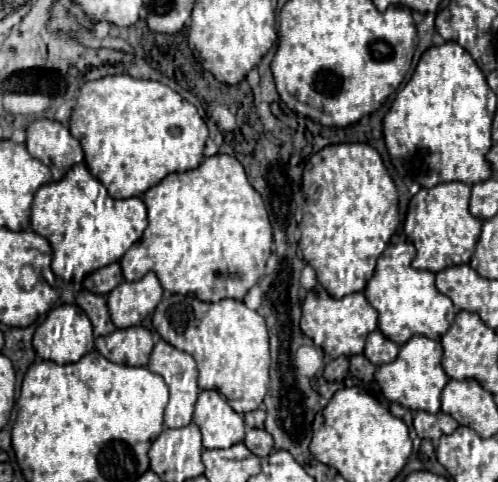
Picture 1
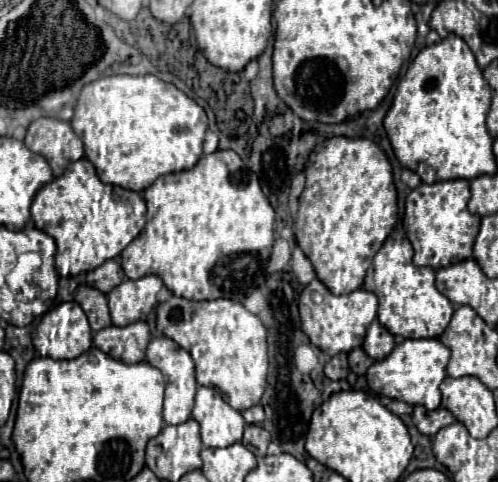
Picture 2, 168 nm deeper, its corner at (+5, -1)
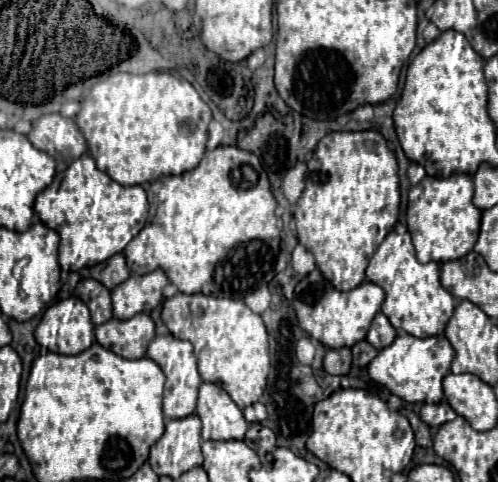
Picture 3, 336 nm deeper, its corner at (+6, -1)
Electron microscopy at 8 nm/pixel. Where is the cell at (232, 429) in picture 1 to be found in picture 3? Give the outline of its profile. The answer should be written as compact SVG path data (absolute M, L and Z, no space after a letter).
M212 382L200 386L196 414L202 420L204 440L242 440L248 422L224 388Z

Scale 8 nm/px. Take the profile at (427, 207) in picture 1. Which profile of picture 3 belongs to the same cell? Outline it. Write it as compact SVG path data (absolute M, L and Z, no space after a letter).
M452 174L448 178L432 178L432 176L424 176L414 188L410 188L408 194L408 212L406 212L406 220L408 220L408 230L412 234L412 242L416 248L416 256L420 262L450 262L450 260L458 260L462 256L466 256L468 252L472 252L476 240L478 240L478 230L480 230L480 216L482 210L478 210L472 204L472 194L474 194L474 182L470 174Z

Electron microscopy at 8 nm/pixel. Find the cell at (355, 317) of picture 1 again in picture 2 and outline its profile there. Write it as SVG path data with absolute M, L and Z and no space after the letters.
M315 278L299 296L299 316L301 330L309 336L311 344L329 356L335 356L339 352L351 352L363 344L367 326L377 316L377 298L363 288L345 296L335 296Z

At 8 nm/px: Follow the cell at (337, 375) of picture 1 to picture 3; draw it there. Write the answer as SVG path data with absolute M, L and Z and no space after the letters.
M336 348L328 350L324 356L324 370L328 374L348 374L352 364L352 352L350 348Z

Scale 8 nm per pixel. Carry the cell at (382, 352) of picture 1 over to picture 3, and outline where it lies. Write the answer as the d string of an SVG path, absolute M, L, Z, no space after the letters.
M378 312L376 318L372 320L372 326L370 326L370 332L366 336L366 340L376 348L376 350L382 350L386 346L390 346L390 342L394 342L396 338L396 330L394 326L388 322L388 318Z

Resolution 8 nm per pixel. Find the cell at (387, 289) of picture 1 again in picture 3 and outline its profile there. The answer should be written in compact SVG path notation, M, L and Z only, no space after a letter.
M390 232L384 238L384 242L370 258L366 278L384 288L386 300L382 304L382 314L386 314L386 318L396 330L408 332L416 338L428 338L444 332L456 306L454 296L442 288L440 266L436 262L420 264L416 260L416 252L408 232L406 234Z

